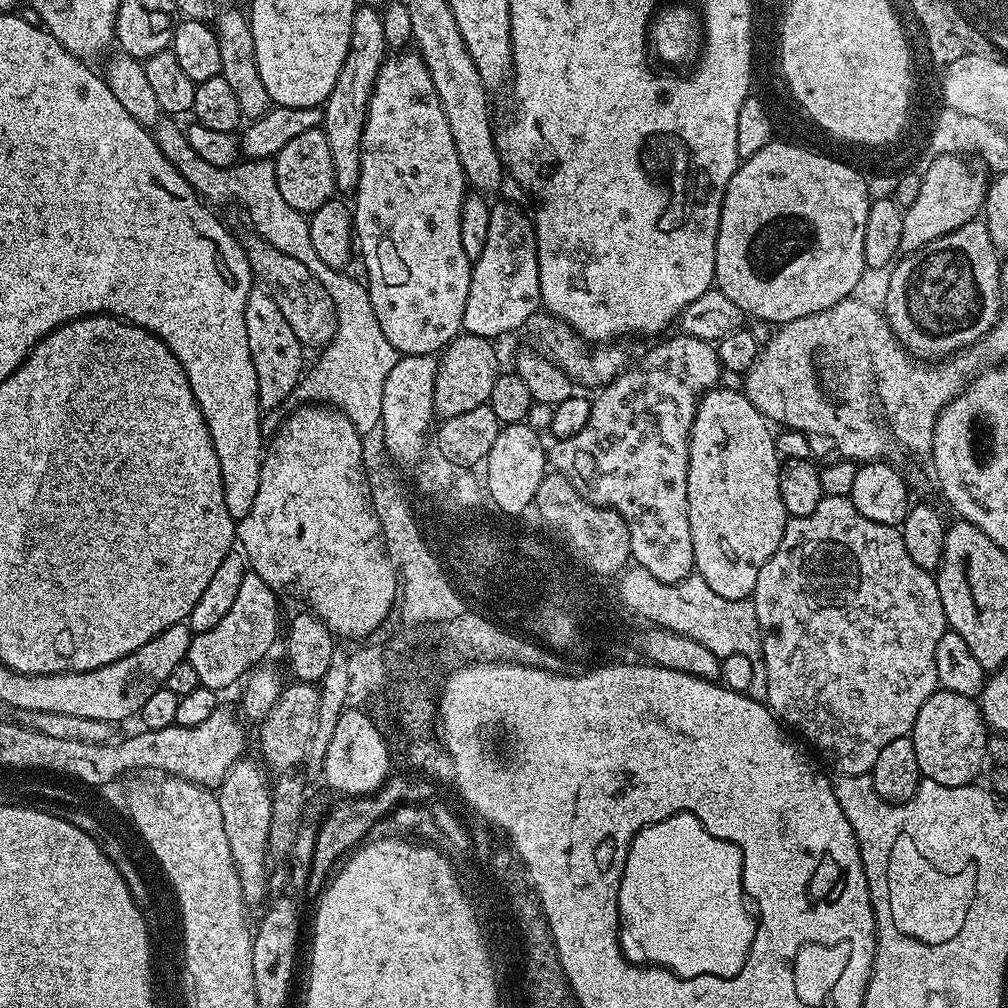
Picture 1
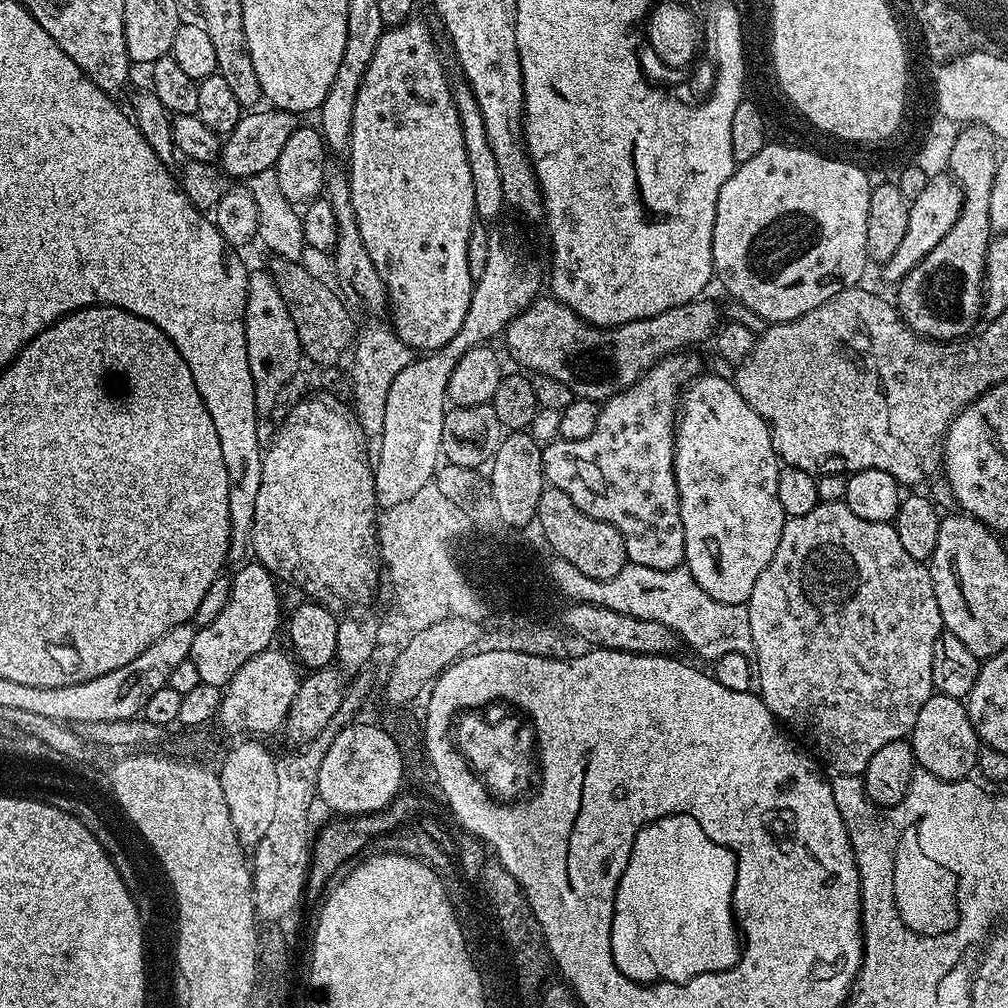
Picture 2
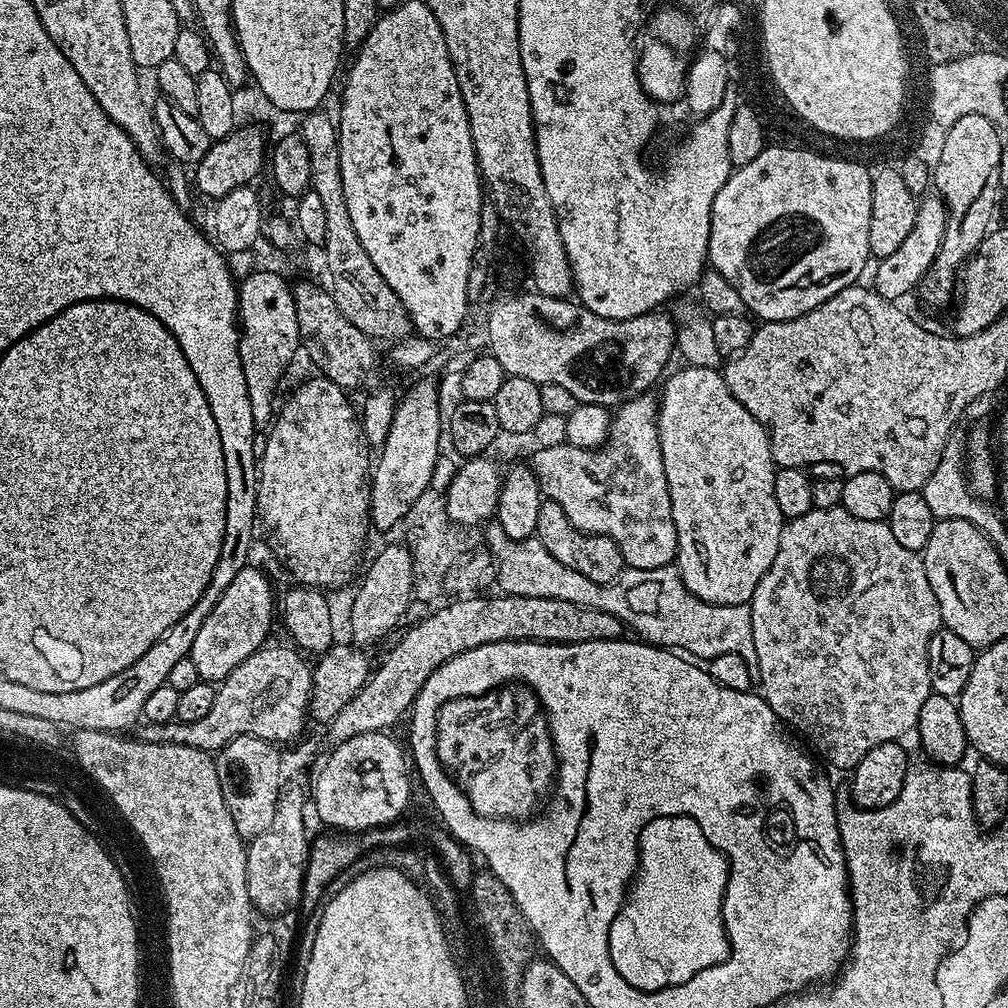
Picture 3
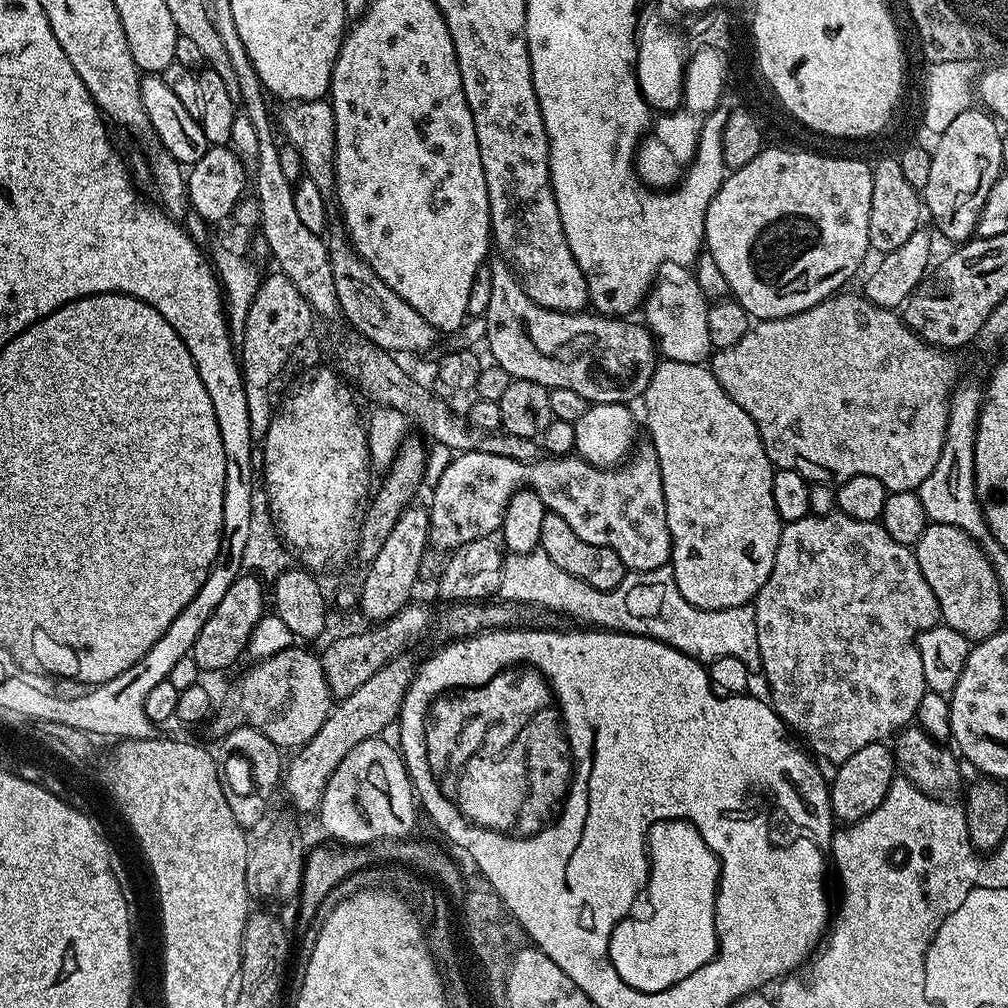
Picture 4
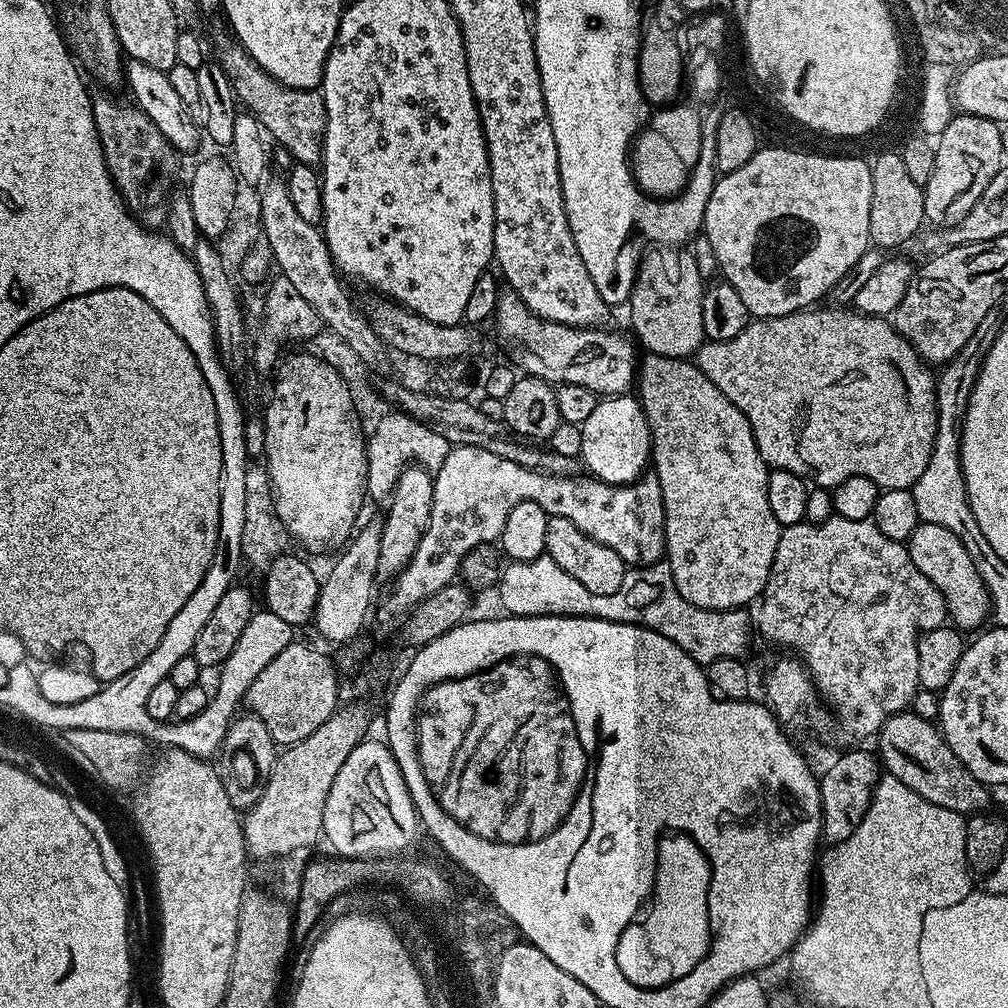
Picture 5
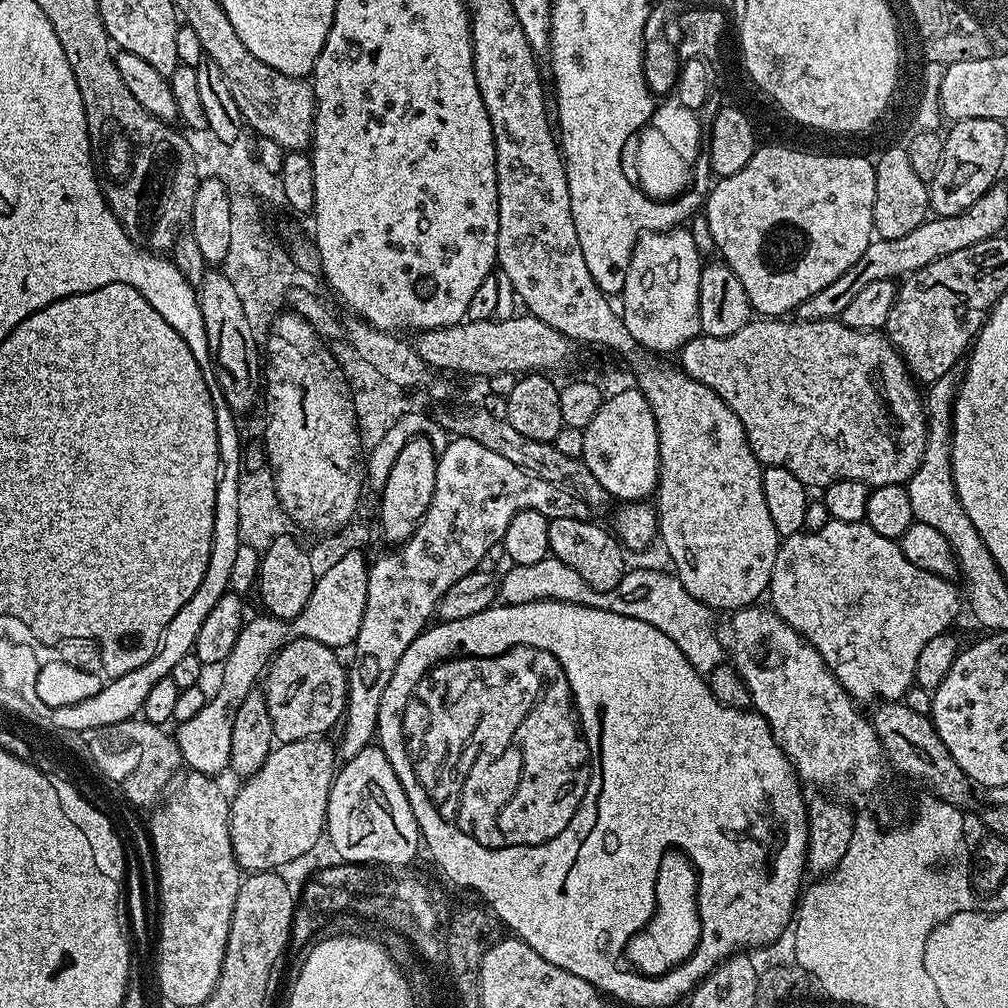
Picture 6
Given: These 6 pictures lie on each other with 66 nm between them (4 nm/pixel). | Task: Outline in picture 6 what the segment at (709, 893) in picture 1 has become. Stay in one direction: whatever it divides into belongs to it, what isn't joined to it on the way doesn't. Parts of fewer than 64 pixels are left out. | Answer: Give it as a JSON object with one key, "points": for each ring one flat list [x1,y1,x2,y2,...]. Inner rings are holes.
{"points":[[670,850,660,859,655,876,655,910,651,919,625,945,625,959,644,976,664,976,674,966,688,960,700,936,696,870,684,853]]}

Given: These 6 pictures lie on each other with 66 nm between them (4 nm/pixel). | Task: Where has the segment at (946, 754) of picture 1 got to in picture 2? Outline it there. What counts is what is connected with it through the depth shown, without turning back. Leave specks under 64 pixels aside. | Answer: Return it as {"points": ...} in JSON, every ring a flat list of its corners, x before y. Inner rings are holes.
{"points":[[933,694,922,706,910,733,912,755,921,769,943,780,963,780,973,775,980,759,981,743,968,717,964,700]]}

